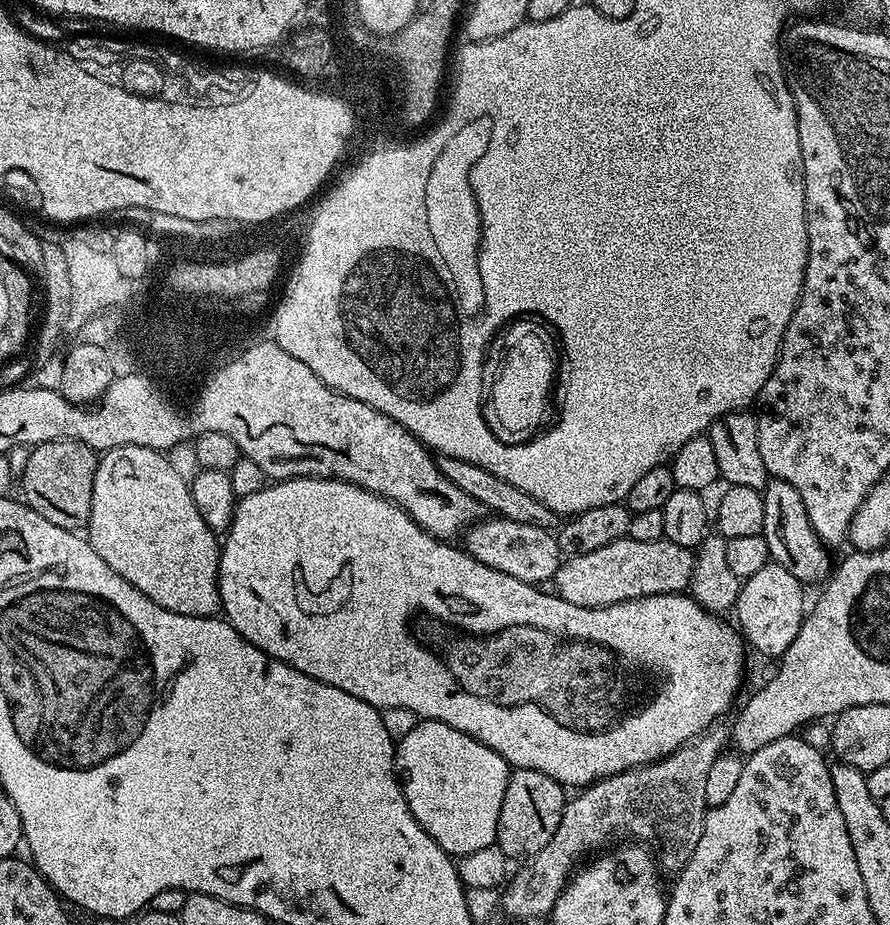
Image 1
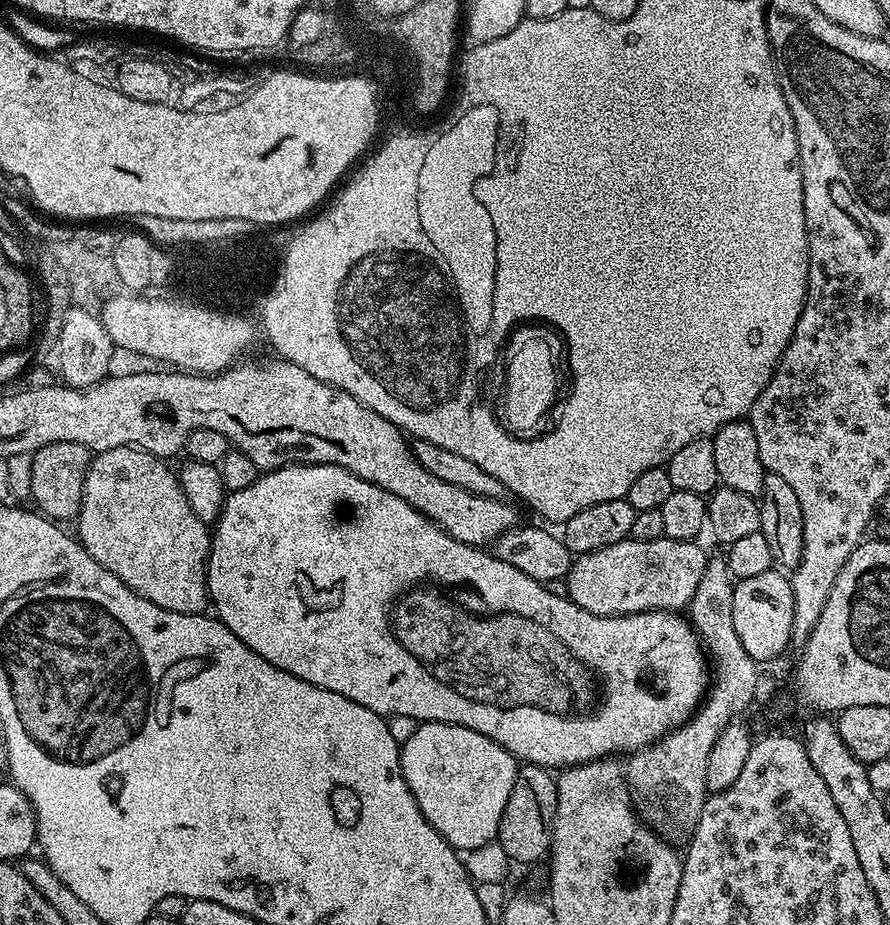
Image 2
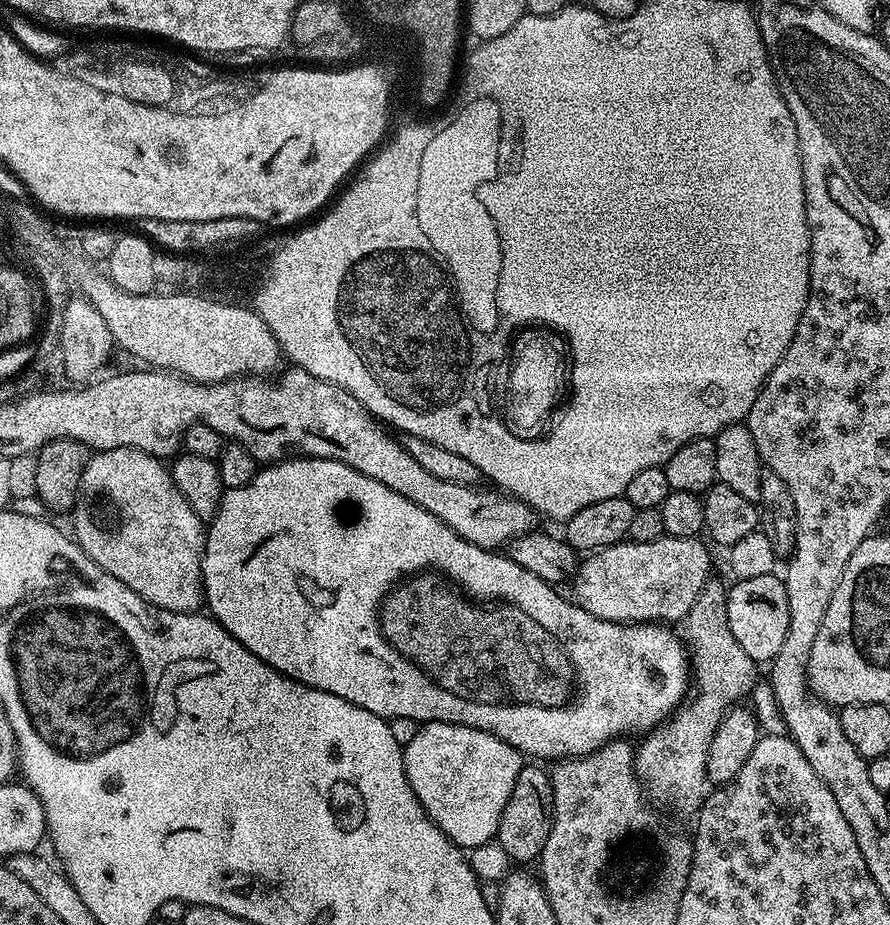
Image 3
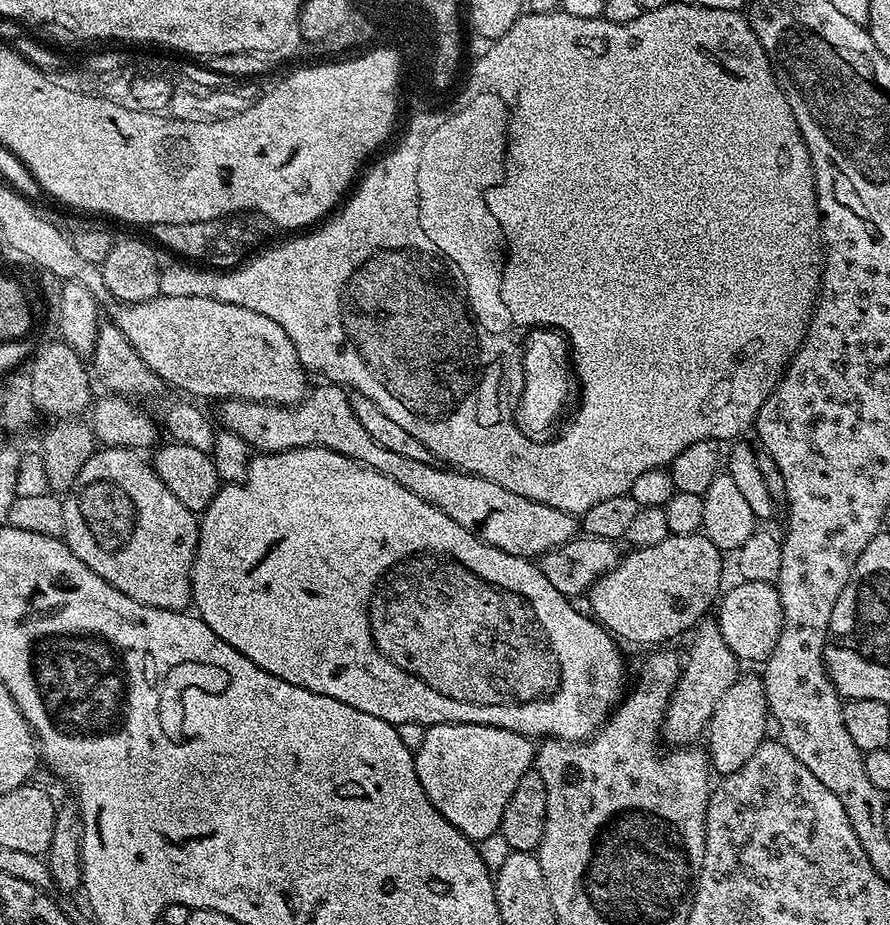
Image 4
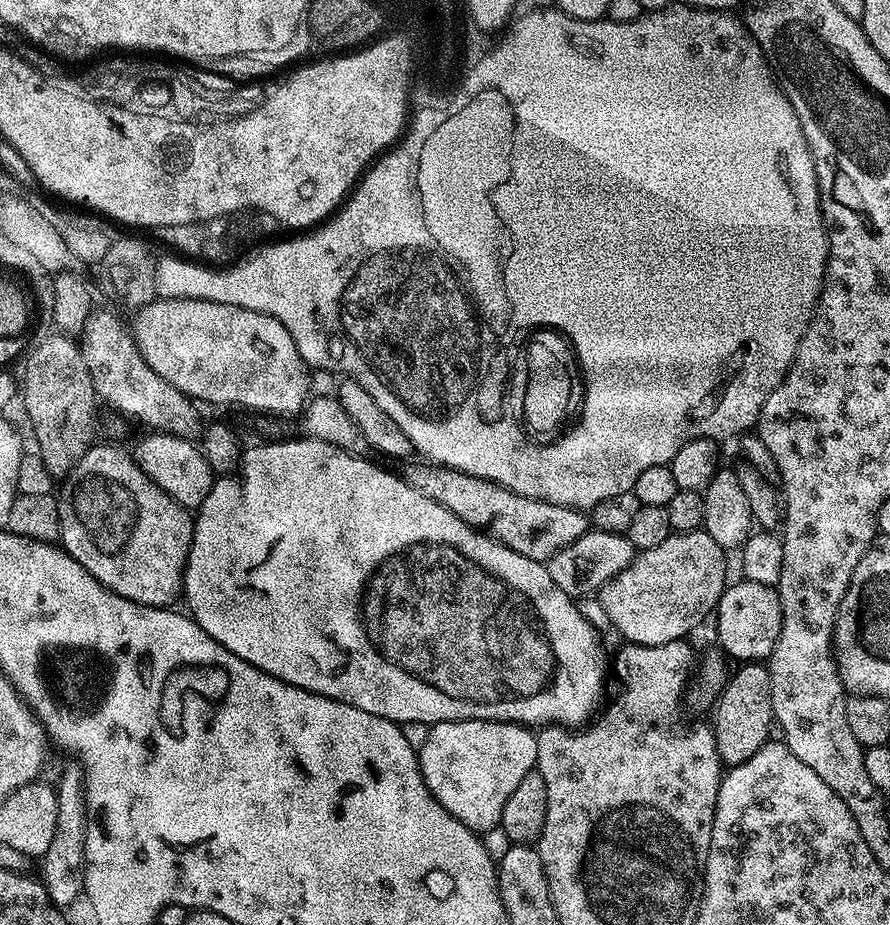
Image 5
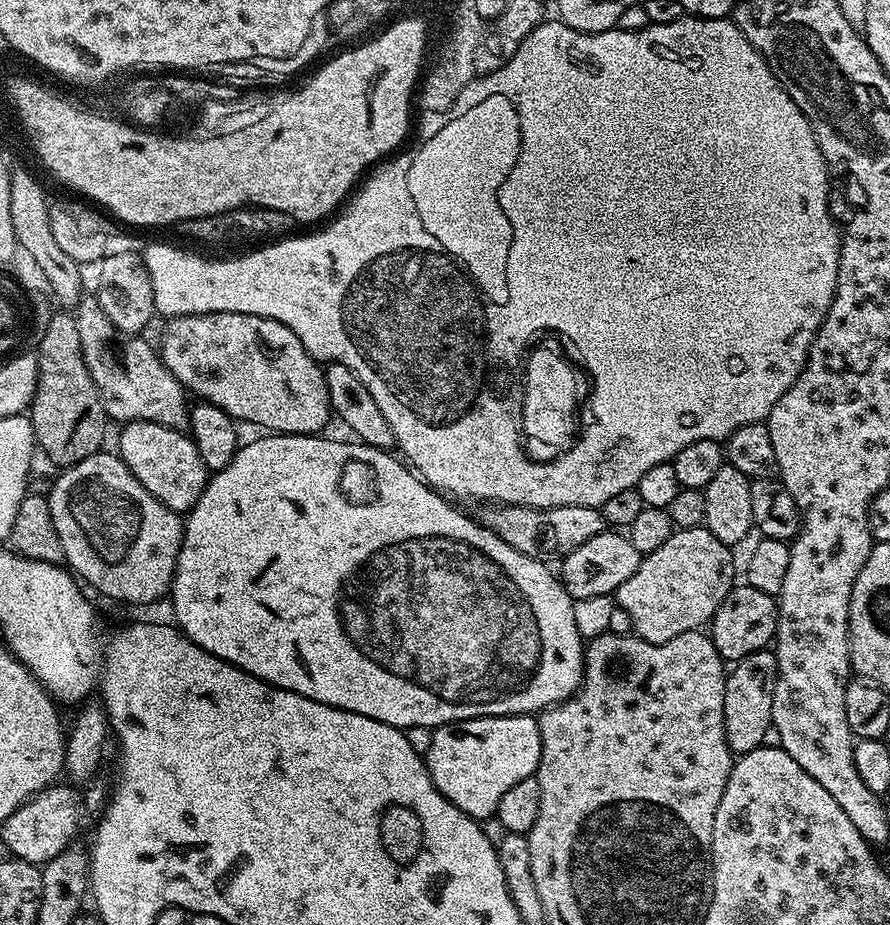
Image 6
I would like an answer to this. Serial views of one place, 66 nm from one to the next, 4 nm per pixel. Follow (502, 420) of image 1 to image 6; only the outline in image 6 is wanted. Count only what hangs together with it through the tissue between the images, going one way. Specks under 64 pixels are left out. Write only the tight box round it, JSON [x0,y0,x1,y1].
[520,348,581,450]

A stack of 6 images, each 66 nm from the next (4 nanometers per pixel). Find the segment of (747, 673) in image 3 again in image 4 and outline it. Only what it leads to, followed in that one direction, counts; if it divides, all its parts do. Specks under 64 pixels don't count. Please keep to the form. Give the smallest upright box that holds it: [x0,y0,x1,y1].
[662,618,742,746]

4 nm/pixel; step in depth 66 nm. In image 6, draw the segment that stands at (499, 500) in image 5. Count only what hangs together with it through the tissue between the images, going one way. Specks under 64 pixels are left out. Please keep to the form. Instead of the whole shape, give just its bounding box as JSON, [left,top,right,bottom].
[478,504,606,558]

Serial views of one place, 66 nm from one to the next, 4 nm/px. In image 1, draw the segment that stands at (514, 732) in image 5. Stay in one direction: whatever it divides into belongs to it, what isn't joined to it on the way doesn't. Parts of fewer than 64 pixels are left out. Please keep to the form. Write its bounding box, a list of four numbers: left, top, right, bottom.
[396,720,510,858]

